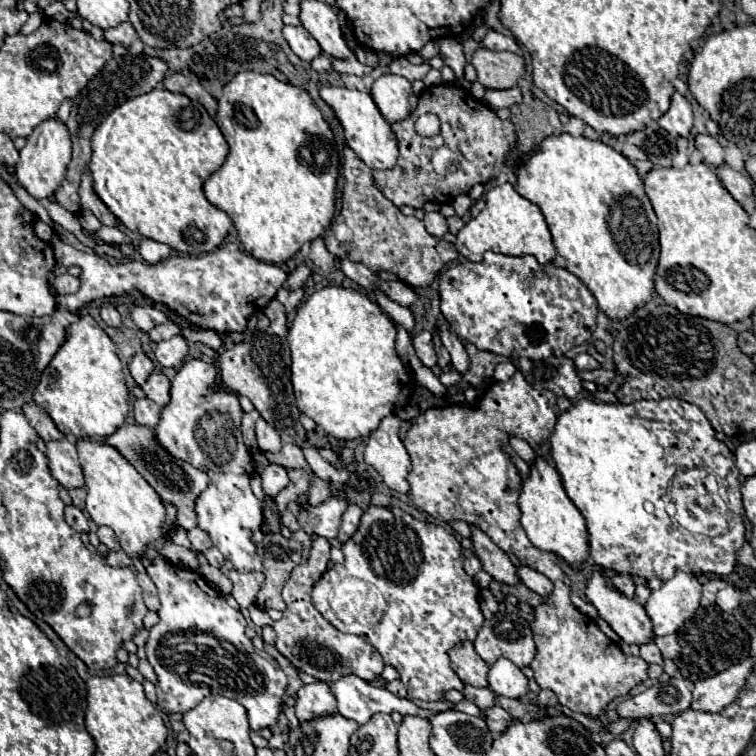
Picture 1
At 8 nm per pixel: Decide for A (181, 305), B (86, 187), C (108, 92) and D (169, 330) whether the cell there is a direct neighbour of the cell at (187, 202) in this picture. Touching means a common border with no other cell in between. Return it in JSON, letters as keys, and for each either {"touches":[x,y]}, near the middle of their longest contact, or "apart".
{"A":{"touches":[199,255]},"B":{"touches":[101,198]},"C":{"touches":[107,116]},"D":"apart"}

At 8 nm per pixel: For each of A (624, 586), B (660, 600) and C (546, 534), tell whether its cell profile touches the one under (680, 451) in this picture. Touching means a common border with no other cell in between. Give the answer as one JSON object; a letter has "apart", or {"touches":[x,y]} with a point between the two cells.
{"A":{"touches":[623,574]},"B":{"touches":[681,571]},"C":{"touches":[575,507]}}

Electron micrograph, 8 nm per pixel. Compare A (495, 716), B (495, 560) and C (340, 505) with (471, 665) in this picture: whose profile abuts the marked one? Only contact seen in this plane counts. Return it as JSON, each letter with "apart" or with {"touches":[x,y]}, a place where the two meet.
{"A":"apart","B":"apart","C":"apart"}

